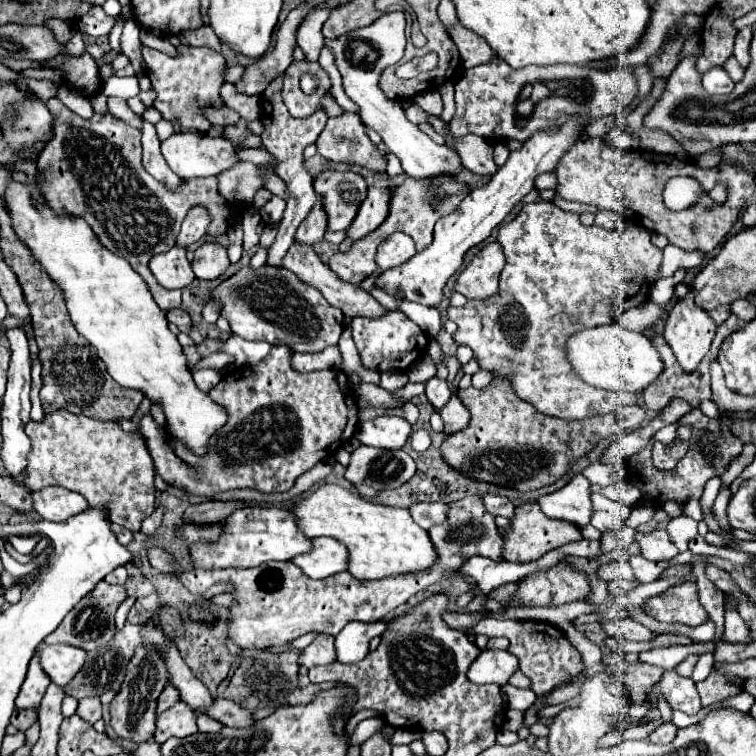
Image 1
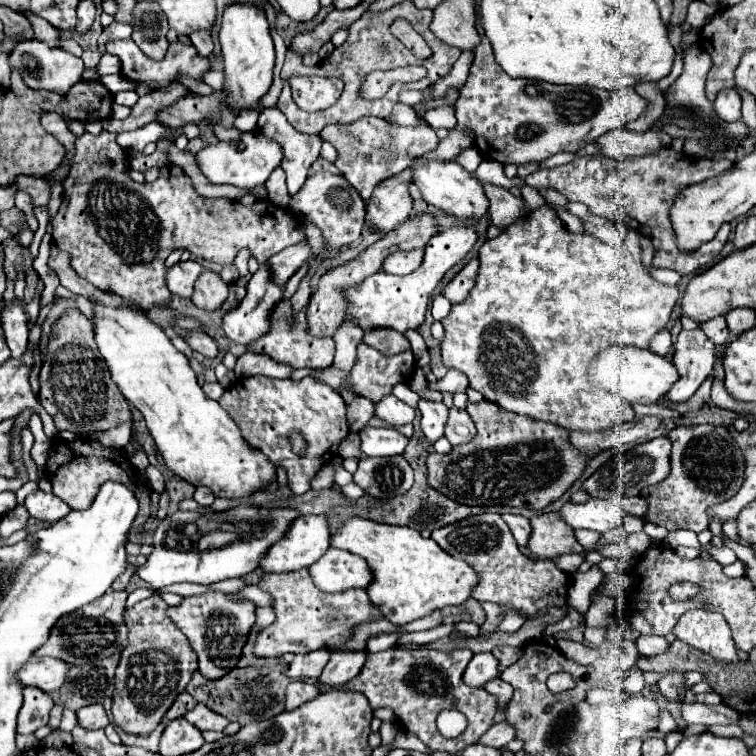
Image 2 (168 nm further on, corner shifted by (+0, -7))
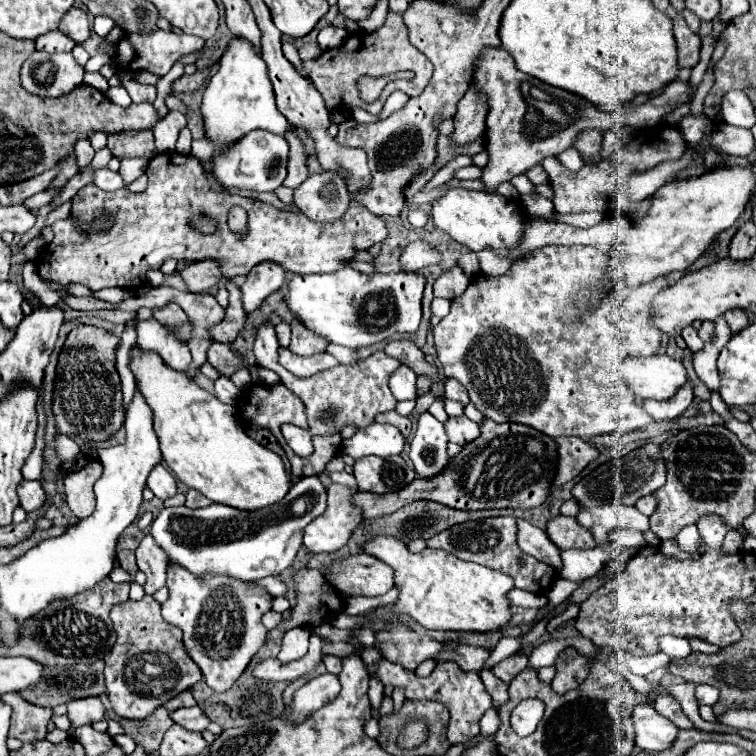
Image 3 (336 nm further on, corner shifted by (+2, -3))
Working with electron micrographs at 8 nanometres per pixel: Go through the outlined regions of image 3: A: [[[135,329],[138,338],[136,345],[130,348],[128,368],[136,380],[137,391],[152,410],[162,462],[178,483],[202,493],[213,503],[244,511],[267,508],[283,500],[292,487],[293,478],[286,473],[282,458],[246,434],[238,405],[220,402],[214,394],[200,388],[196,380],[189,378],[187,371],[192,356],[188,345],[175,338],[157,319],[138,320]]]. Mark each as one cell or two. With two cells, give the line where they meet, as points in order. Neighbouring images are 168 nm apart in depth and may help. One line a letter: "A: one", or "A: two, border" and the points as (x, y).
A: two, border (137, 342), (141, 348), (153, 350), (171, 367), (186, 371)

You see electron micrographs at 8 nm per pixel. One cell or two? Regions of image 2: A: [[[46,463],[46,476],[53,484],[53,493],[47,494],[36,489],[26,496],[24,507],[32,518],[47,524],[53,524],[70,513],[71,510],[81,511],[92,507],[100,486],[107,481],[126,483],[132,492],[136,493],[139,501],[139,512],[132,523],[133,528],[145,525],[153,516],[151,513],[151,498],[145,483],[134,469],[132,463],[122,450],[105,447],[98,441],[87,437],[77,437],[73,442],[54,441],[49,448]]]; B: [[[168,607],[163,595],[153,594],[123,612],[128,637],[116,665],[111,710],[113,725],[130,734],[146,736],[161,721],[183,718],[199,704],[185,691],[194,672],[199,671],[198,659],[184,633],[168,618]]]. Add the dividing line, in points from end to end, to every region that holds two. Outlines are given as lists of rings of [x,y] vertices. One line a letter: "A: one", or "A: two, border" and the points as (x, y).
A: two, border (53, 493), (62, 500), (71, 509)
B: two, border (184, 691), (166, 710), (165, 719)

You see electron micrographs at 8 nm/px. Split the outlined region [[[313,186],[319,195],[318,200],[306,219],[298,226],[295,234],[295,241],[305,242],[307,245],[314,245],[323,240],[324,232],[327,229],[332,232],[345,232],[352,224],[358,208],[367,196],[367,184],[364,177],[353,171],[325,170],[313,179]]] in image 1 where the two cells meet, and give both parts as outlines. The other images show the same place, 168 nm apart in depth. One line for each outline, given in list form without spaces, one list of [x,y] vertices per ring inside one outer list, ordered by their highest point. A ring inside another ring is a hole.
[[[325,170],[313,179],[328,215],[328,230],[345,232],[367,196],[364,177],[353,171]]]
[[[322,196],[318,197],[312,210],[309,211],[306,219],[296,230],[295,241],[305,242],[307,245],[314,245],[324,238],[324,232],[328,228],[328,215],[324,209]]]

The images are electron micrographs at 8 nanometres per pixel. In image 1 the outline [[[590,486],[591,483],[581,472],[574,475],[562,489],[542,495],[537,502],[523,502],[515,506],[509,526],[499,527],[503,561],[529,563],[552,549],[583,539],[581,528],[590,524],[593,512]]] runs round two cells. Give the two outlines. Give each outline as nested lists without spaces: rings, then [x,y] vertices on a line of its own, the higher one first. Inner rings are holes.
[[[581,472],[574,475],[562,489],[542,495],[537,502],[544,515],[570,521],[578,528],[583,528],[590,524],[593,512],[590,486],[591,483]]]
[[[523,502],[515,506],[515,512],[509,520],[509,526],[507,528],[499,527],[499,532],[503,543],[503,561],[516,563],[536,561],[552,549],[583,539],[581,528],[570,521],[552,519],[544,515],[538,502]]]

